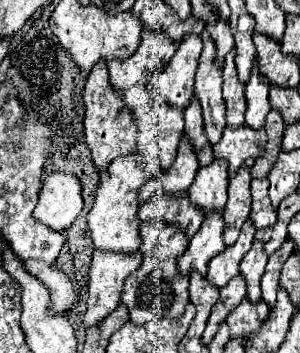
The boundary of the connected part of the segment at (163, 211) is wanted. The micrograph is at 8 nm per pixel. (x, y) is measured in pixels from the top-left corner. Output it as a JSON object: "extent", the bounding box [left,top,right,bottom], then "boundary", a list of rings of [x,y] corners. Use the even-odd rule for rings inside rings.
{"extent":[139,193,205,241],"boundary":[[[185,193],[181,197],[171,197],[171,195],[153,197],[143,207],[139,207],[139,219],[143,223],[149,223],[153,219],[163,219],[169,225],[181,227],[185,231],[185,237],[191,241],[205,217],[203,211],[199,211],[195,205],[189,203]]]}

